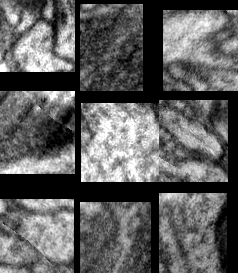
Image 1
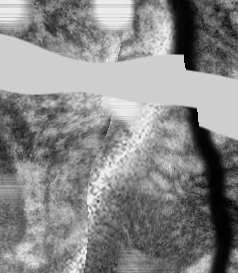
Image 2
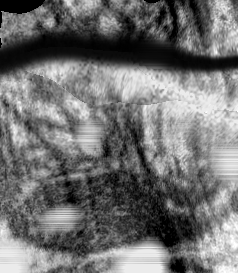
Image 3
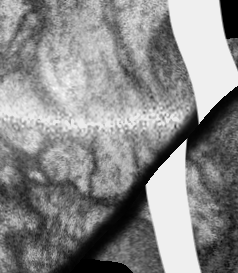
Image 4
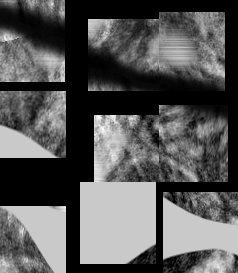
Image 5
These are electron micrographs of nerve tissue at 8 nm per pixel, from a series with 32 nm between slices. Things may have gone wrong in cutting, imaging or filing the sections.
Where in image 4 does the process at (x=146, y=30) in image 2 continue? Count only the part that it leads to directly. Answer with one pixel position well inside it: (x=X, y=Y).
(x=69, y=161)

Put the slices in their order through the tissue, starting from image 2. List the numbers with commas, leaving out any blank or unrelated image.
2, 1, 3, 5, 4

